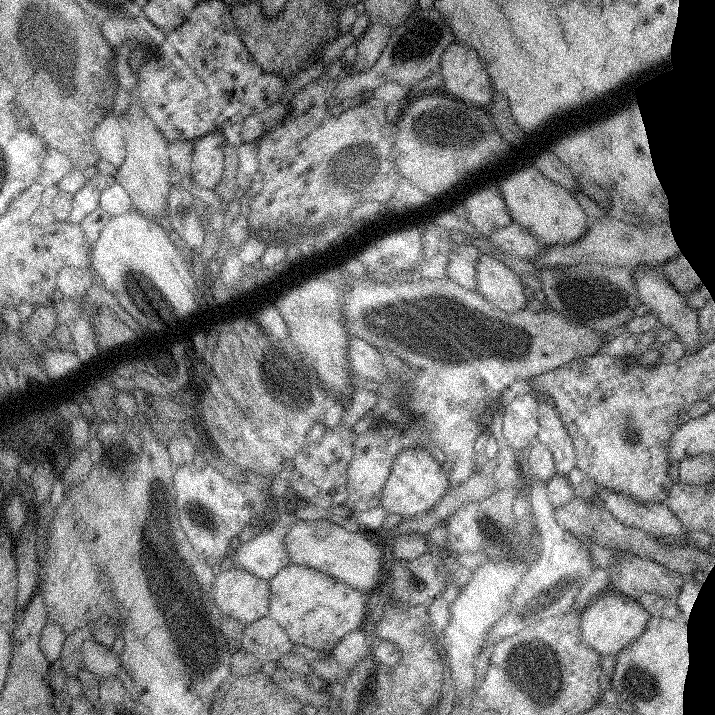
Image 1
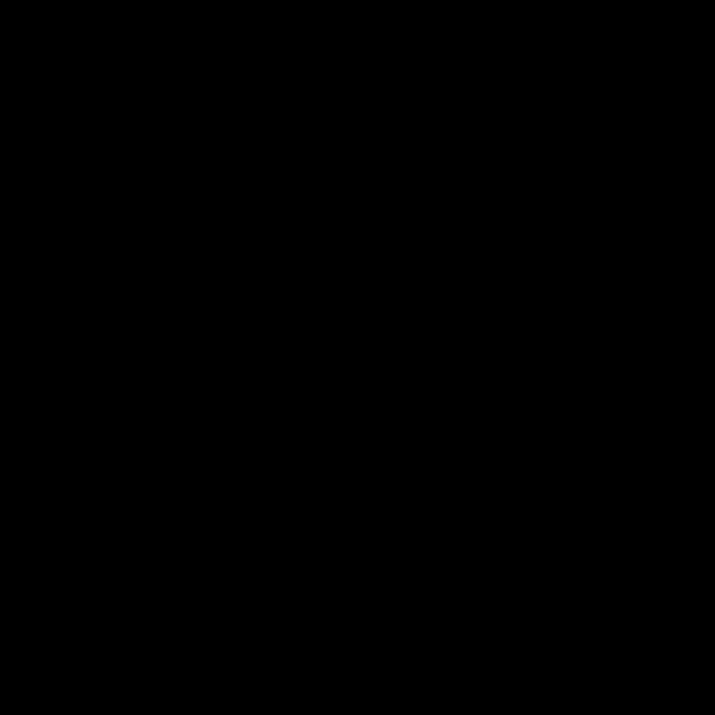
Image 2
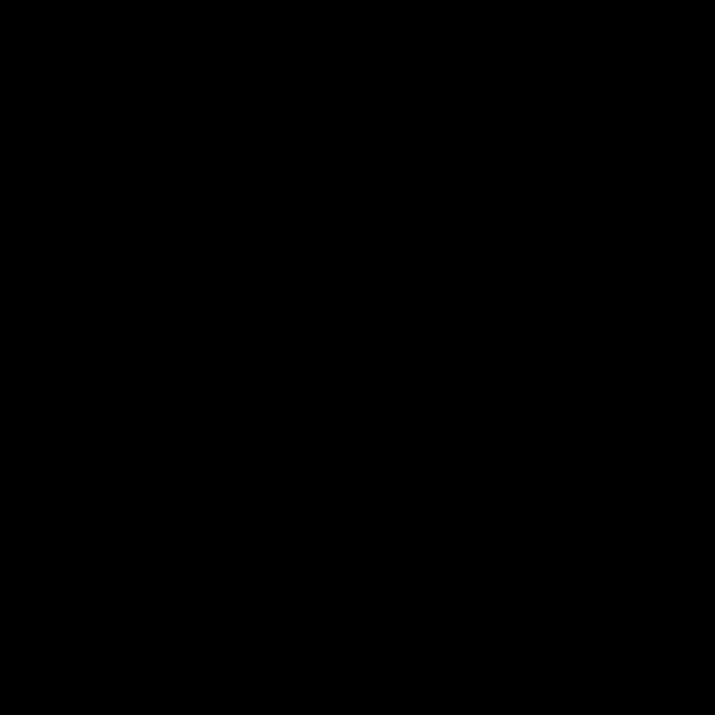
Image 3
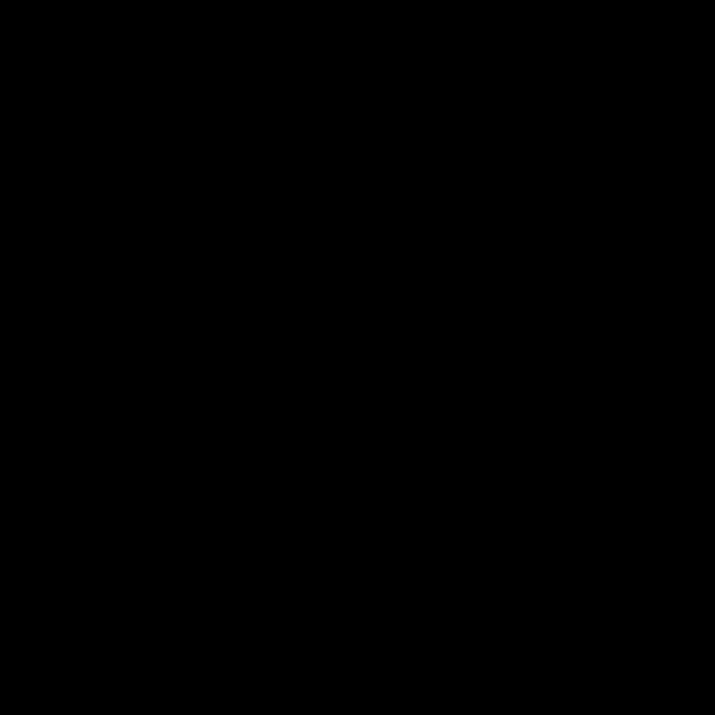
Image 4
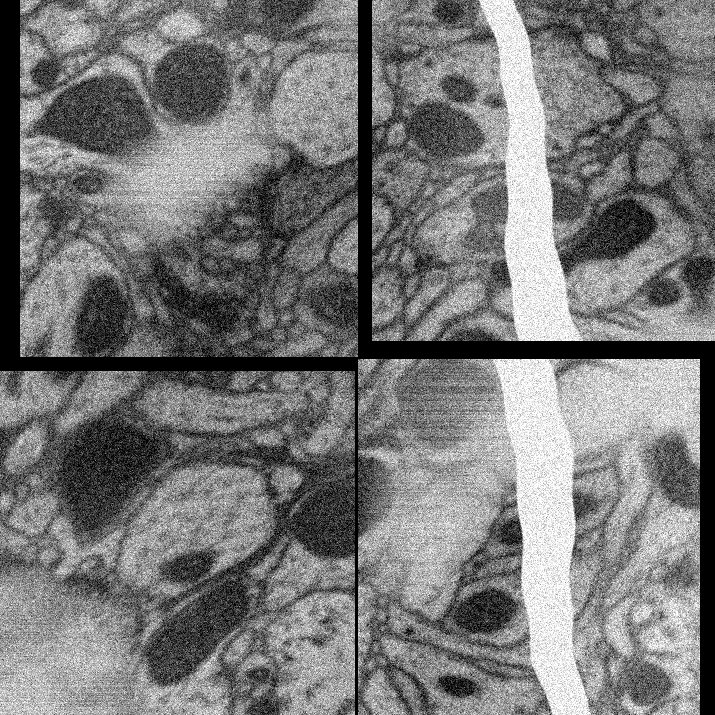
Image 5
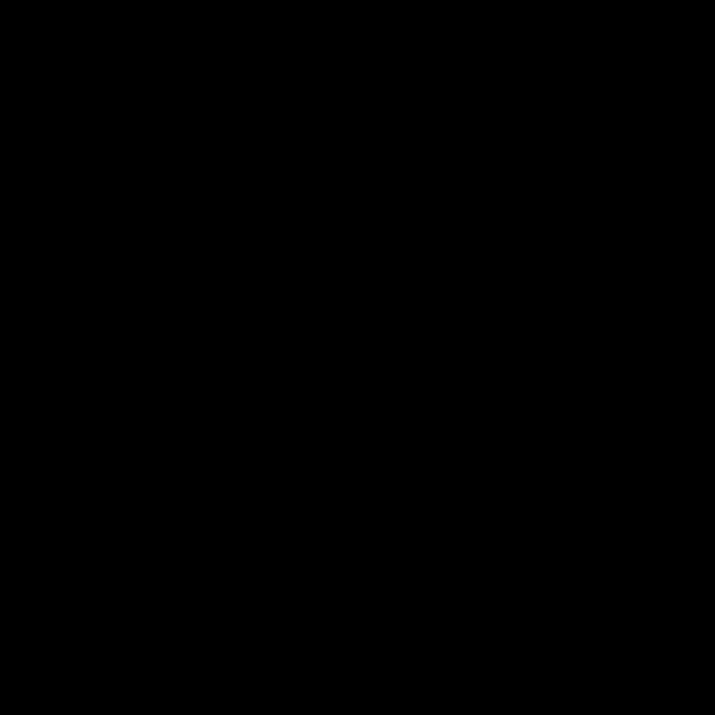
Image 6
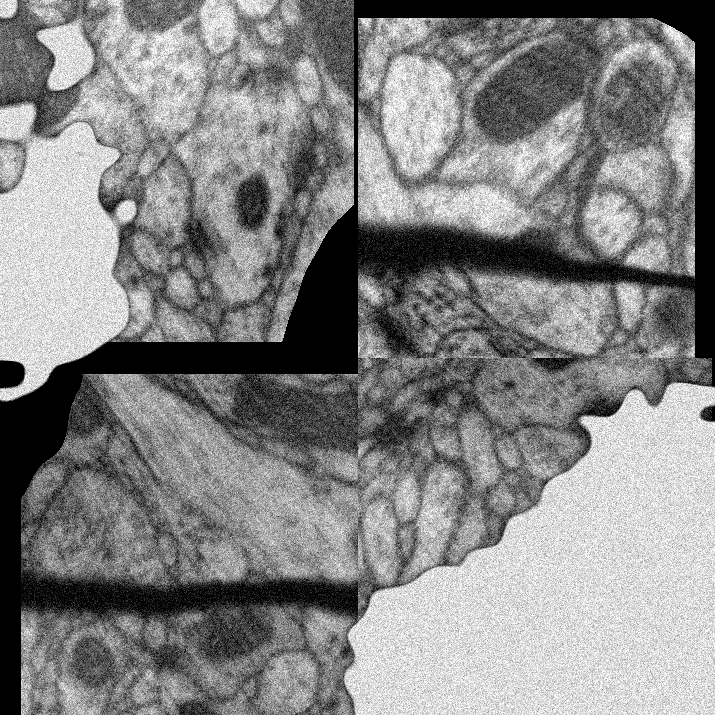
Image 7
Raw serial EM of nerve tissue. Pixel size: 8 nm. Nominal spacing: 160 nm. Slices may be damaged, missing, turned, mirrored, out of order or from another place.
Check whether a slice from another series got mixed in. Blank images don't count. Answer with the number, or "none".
5

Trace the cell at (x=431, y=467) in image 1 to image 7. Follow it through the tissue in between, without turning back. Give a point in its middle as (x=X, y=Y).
(x=15, y=165)

